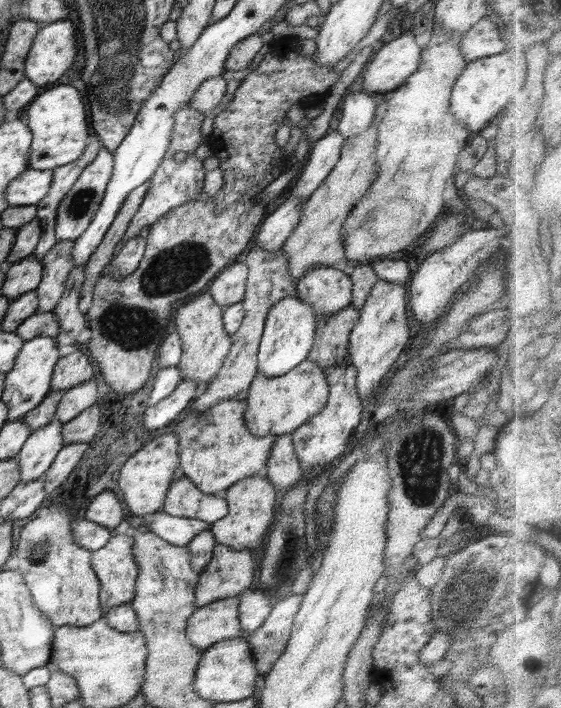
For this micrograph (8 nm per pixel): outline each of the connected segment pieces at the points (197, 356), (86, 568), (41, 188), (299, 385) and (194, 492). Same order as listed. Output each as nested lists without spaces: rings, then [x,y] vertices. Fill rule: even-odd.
[[[208,291],[182,303],[174,316],[174,324],[181,338],[181,359],[176,367],[179,368],[182,380],[196,381],[202,389],[216,376],[231,349],[231,334],[238,330],[244,317],[242,303],[223,308]]]
[[[53,504],[39,508],[36,514],[36,518],[22,526],[12,549],[35,606],[55,628],[91,626],[104,617],[100,607],[100,581],[91,565],[92,551],[75,541],[70,527],[72,515],[66,506]]]
[[[26,169],[4,192],[9,206],[37,205],[50,191],[53,170]]]
[[[303,360],[290,372],[276,378],[265,377],[258,373],[251,382],[246,398],[244,424],[257,437],[266,434],[281,435],[296,432],[309,418],[324,408],[329,395],[324,367],[311,360]]]
[[[182,477],[172,481],[162,510],[175,517],[194,517],[212,524],[228,514],[228,505],[223,495],[206,494]]]

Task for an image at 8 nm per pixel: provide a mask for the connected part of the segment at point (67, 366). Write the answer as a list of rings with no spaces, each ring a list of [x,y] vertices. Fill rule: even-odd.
[[[77,350],[62,357],[54,367],[51,390],[67,391],[94,378],[94,366],[88,356]]]

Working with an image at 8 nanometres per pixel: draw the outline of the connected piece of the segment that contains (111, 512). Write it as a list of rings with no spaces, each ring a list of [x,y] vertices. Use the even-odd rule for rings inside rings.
[[[106,490],[100,496],[96,496],[92,504],[88,506],[85,518],[113,530],[126,516],[122,512],[122,504],[116,494]]]

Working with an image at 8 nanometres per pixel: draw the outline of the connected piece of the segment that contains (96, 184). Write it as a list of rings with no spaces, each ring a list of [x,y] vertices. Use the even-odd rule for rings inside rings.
[[[106,148],[100,149],[96,159],[85,166],[74,187],[57,208],[55,235],[58,241],[75,241],[88,228],[92,217],[96,214],[99,204],[104,197],[108,182],[110,182],[114,168],[113,154]]]

